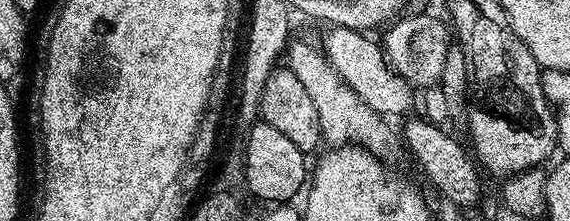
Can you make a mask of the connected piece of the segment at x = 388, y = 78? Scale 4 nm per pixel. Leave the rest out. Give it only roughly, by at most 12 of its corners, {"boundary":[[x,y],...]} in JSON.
{"boundary":[[330,26],[329,67],[385,118],[415,89],[367,33]]}

